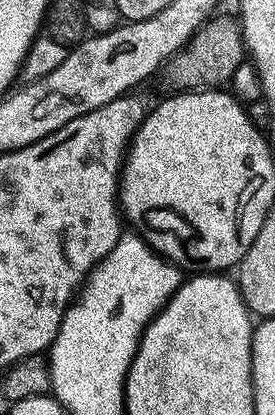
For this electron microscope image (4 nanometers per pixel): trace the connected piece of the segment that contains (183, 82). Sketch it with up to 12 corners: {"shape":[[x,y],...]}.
{"shape":[[212,16],[163,67],[176,92],[215,89],[245,61],[240,22]]}

